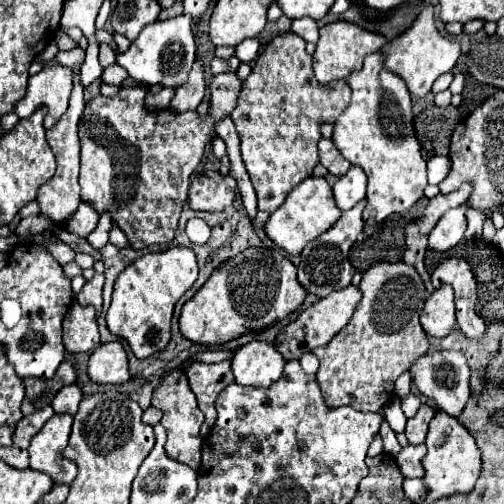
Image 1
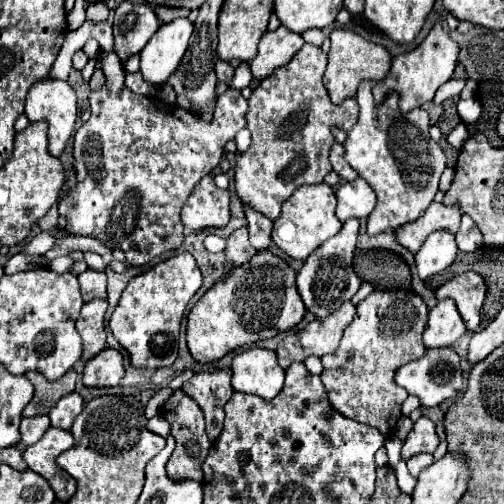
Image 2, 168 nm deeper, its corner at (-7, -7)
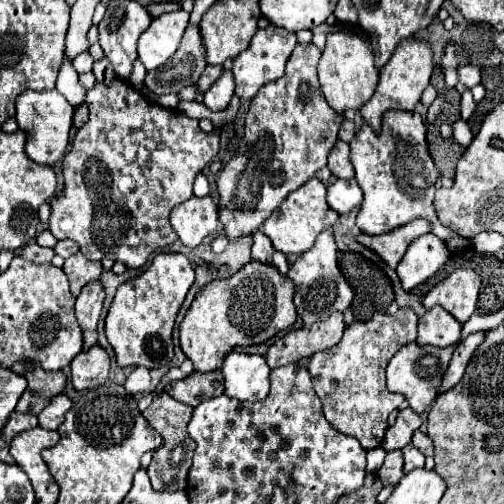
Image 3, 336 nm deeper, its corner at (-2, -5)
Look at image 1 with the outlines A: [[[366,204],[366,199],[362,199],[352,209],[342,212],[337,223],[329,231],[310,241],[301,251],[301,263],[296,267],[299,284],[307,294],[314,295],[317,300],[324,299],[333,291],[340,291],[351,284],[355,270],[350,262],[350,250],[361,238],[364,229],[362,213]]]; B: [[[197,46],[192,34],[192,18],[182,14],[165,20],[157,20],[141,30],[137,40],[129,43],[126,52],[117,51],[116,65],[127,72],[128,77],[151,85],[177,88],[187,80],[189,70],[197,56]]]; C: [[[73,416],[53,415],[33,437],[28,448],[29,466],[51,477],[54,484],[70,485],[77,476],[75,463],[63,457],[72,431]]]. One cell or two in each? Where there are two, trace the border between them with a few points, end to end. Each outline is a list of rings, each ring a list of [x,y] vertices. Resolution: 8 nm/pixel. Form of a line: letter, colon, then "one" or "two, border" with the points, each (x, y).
A: one
B: one
C: one

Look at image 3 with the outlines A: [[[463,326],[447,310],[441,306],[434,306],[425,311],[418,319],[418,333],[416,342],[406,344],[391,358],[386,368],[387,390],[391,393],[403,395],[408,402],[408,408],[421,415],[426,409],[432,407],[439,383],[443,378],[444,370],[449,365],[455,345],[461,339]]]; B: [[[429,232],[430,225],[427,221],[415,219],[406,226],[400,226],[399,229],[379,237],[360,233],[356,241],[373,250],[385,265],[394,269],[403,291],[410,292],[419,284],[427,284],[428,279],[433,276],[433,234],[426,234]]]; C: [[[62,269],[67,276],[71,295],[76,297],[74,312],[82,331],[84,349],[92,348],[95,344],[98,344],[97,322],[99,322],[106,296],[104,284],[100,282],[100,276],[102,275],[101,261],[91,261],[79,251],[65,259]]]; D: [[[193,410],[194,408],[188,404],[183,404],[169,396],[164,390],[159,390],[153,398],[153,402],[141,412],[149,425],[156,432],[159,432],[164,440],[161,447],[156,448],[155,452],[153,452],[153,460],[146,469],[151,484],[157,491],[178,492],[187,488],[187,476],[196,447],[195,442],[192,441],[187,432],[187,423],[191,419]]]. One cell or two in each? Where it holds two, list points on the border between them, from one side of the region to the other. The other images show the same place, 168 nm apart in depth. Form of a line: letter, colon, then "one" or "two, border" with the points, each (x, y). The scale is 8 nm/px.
A: two, border (415, 343), (434, 345), (436, 347), (454, 345)
B: two, border (425, 234), (419, 235), (409, 244), (395, 269)
C: two, border (99, 280), (89, 281), (75, 296)
D: one

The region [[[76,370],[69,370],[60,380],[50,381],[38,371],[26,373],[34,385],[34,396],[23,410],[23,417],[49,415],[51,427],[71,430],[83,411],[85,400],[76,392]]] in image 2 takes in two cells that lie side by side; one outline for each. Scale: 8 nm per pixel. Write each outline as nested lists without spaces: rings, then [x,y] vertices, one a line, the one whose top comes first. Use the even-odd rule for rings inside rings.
[[[69,370],[60,380],[50,381],[38,371],[26,373],[26,378],[34,385],[34,396],[23,410],[23,417],[50,415],[58,401],[75,390],[77,374],[76,370]]]
[[[79,392],[67,394],[58,401],[55,408],[51,410],[49,418],[51,427],[60,428],[61,430],[71,430],[83,411],[85,400]]]

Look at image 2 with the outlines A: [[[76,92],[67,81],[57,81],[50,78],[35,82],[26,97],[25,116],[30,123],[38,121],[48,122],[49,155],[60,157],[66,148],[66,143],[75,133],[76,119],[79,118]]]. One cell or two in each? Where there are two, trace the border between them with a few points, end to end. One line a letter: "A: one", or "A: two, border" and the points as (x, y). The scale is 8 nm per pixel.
A: one

